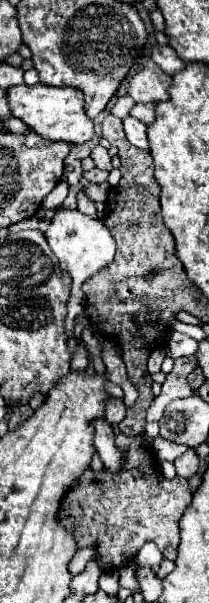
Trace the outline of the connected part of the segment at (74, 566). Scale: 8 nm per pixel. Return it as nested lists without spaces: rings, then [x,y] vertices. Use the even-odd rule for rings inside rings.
[[[86,547],[78,550],[75,553],[75,555],[73,556],[69,563],[69,571],[72,577],[78,575],[85,569],[87,563],[91,561],[94,554],[95,554],[94,547]]]

